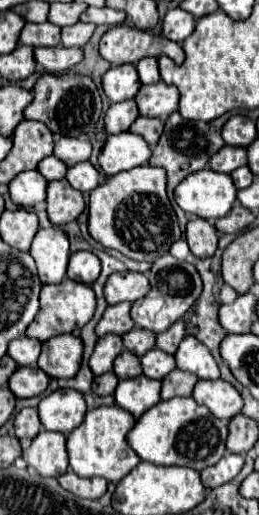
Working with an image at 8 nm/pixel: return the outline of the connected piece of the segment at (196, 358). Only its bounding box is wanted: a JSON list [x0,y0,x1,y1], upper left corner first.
[174,336,220,380]

